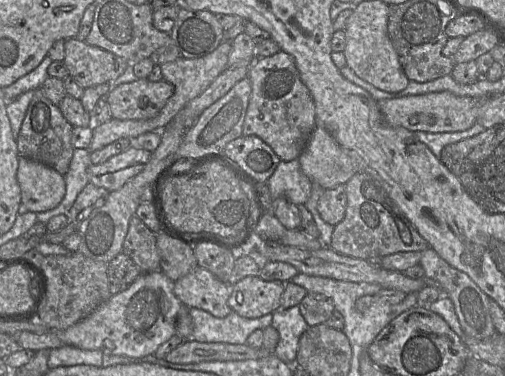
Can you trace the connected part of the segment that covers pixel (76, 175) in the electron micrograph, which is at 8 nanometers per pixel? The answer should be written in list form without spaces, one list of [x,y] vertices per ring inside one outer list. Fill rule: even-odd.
[[[74,148],[72,160],[69,169],[64,175],[66,191],[65,196],[60,204],[52,210],[38,212],[37,219],[39,222],[47,223],[50,218],[67,214],[73,206],[78,194],[88,184],[87,169],[90,165],[89,149]]]

